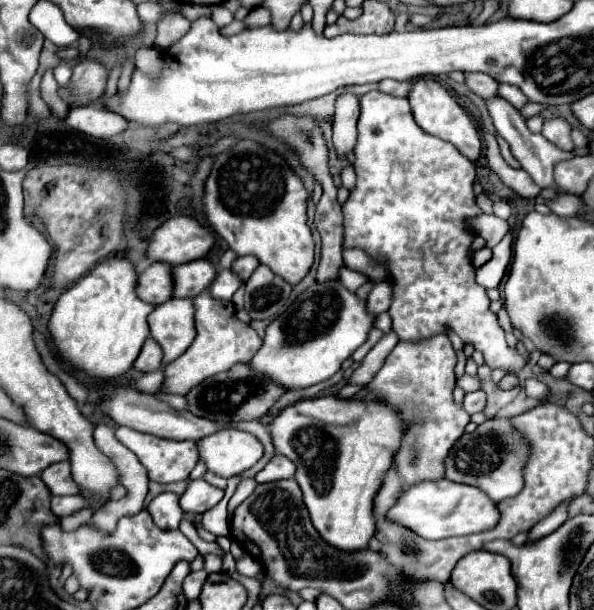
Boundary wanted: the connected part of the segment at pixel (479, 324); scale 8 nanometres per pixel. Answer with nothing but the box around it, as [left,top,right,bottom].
[341,91,527,373]

